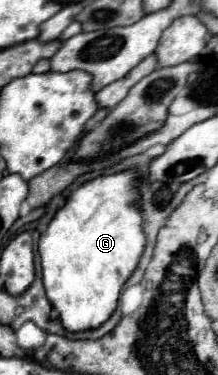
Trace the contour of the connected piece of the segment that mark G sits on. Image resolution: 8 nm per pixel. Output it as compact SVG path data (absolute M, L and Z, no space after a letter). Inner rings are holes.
M131 171L97 177L77 191L73 191L63 209L51 219L47 231L39 239L39 255L43 267L43 285L47 291L47 299L53 309L59 313L61 325L65 331L89 331L101 327L115 311L121 287L127 283L131 273L135 271L139 257L145 249L145 235L141 229L141 213L135 207L137 201L137 175Z

